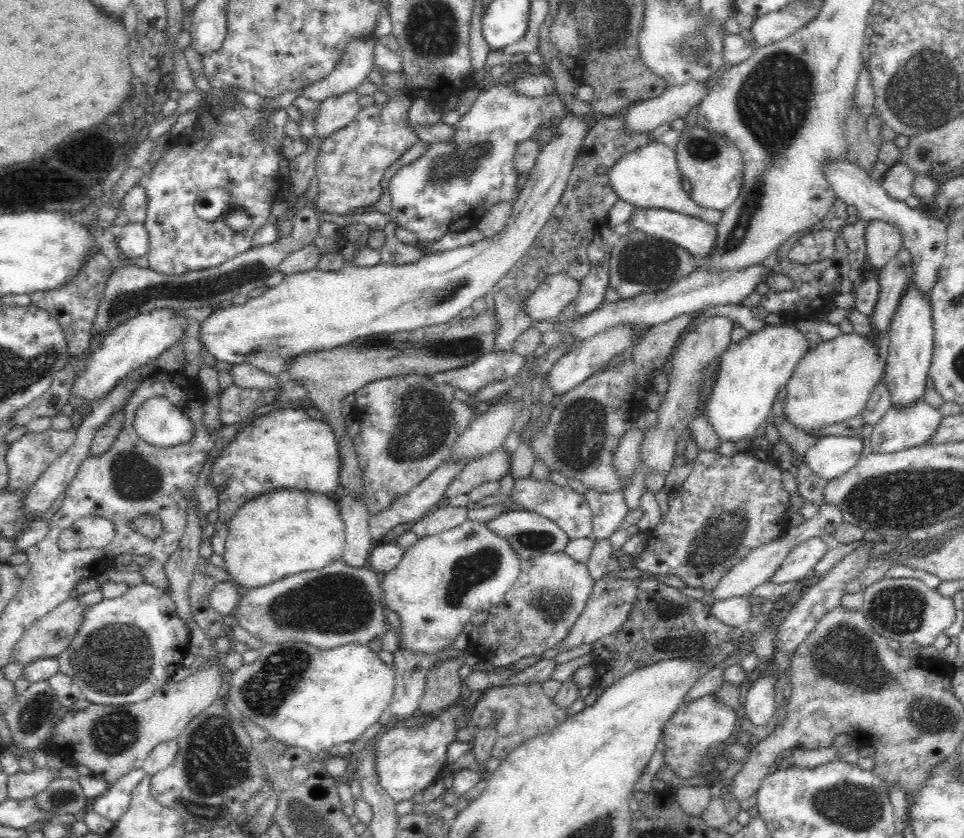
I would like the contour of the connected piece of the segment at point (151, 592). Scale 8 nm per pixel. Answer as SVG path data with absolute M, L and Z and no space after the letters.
M148 583L128 587L119 597L103 598L86 606L80 619L82 624L72 642L55 658L59 672L68 675L81 688L83 696L94 704L128 705L150 698L170 680L181 667L184 655L189 653L188 626L178 617L172 597Z

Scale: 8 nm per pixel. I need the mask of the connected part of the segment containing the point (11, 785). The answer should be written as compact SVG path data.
M34 769L30 772L18 771L11 774L6 782L6 798L24 800L33 798L40 790L50 784L50 780L58 776L58 770Z

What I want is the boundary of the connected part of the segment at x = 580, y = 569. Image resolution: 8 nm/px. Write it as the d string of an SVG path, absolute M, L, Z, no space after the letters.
M564 551L541 554L530 560L521 560L521 572L512 588L505 594L498 606L492 607L488 619L483 624L474 626L469 634L470 646L484 648L484 658L492 660L494 667L510 666L520 658L540 656L566 638L577 618L583 613L595 582L588 573L588 568L580 562L569 558Z

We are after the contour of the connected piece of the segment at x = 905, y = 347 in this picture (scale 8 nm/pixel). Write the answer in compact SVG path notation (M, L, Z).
M913 276L906 284L898 308L892 317L889 330L888 354L884 362L884 376L891 401L894 406L908 408L912 402L924 397L924 386L930 358L932 358L932 346L934 342L934 323L932 318L931 298L917 288Z

